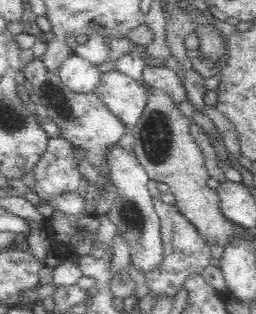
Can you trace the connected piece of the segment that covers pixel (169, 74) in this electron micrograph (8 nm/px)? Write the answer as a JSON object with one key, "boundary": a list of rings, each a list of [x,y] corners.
{"boundary":[[[146,66],[142,77],[151,89],[163,92],[175,107],[187,99],[186,89],[181,84],[181,78],[173,69]]]}

